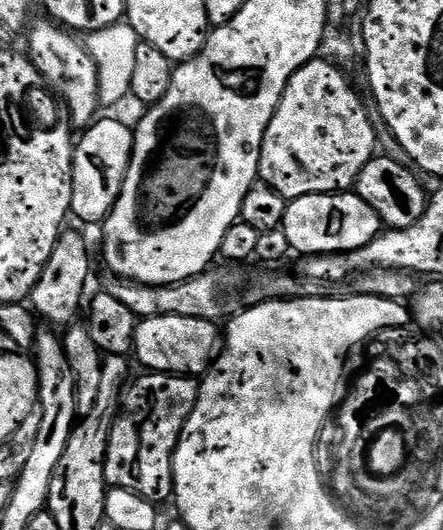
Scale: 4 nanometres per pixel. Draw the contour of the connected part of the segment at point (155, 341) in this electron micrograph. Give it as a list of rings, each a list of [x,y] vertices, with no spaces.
[[[166,315],[139,319],[135,328],[134,358],[139,358],[151,373],[202,377],[207,374],[221,347],[221,331],[215,327],[218,326],[212,320],[197,317]]]

